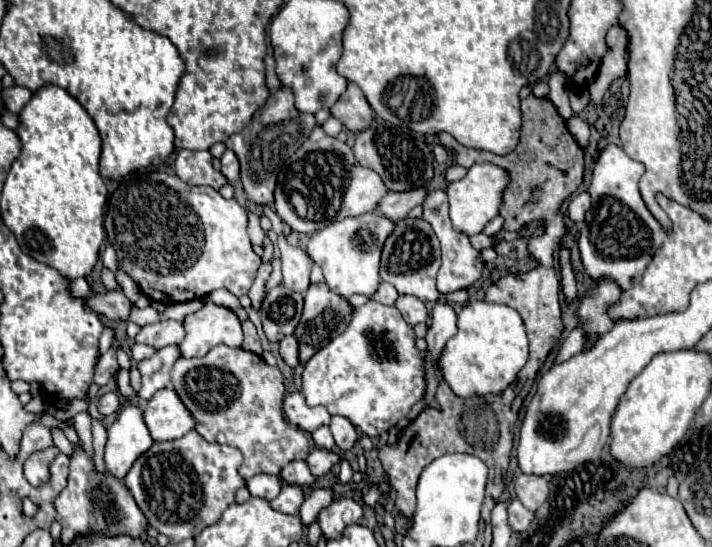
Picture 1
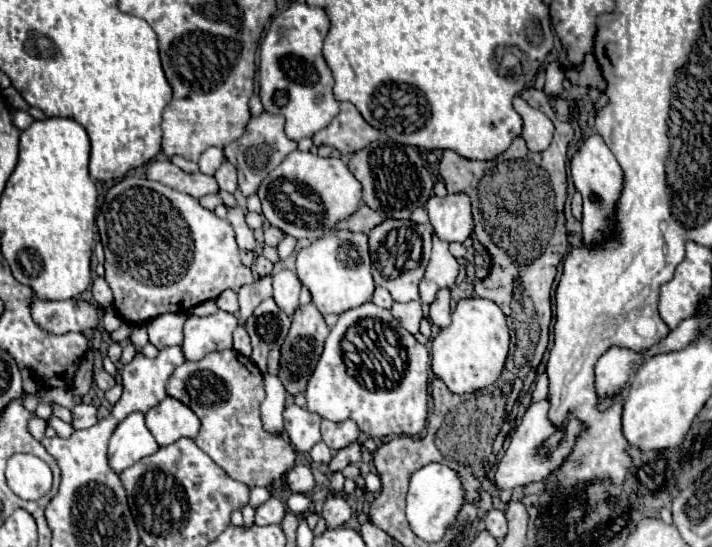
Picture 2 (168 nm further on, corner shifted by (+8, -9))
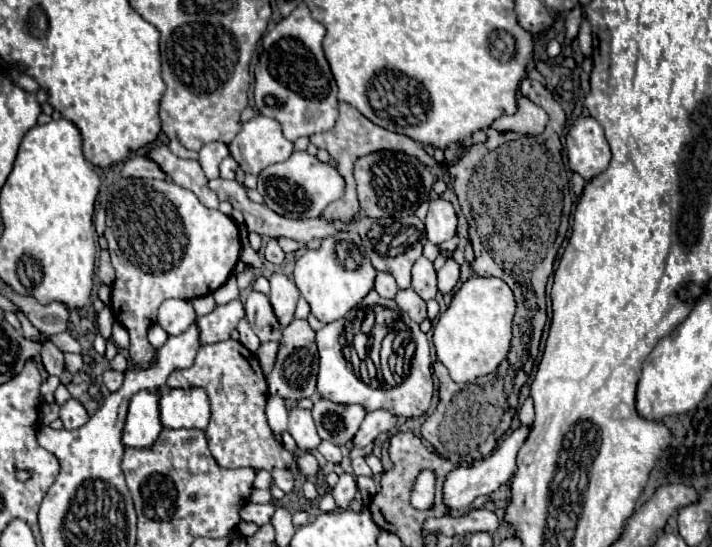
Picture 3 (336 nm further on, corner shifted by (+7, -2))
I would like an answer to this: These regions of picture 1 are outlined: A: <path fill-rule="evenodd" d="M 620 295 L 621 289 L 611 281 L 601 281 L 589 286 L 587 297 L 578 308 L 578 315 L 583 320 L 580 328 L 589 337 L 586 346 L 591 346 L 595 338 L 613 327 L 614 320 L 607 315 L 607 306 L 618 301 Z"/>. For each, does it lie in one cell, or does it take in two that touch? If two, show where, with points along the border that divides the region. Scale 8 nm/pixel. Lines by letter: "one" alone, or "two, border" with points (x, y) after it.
A: one

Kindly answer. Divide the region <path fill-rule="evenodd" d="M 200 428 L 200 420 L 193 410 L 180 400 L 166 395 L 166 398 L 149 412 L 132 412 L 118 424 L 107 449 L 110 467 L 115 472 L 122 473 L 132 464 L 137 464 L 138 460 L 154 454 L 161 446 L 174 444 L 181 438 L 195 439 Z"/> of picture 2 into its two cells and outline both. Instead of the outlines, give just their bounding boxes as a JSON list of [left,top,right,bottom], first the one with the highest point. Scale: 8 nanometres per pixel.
[[145,395,201,447],[108,412,159,473]]

